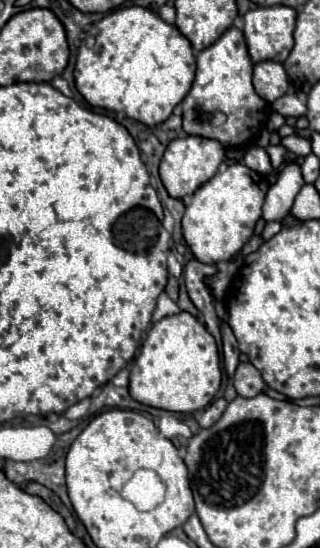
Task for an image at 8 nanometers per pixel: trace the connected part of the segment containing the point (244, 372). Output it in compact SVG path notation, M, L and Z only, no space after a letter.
M241 363L237 367L233 383L241 397L255 397L265 389L265 381L263 381L261 373L251 363Z

